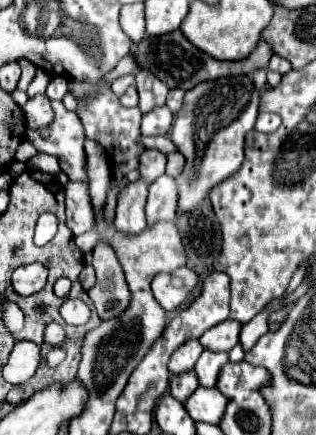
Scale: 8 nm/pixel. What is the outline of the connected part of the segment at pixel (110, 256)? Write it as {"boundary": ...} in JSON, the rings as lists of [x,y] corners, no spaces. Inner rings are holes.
{"boundary":[[[97,243],[93,249],[93,267],[97,271],[97,283],[91,291],[87,291],[87,295],[95,303],[101,319],[119,317],[121,311],[131,305],[131,291],[125,283],[115,251],[111,251],[105,243]]]}

